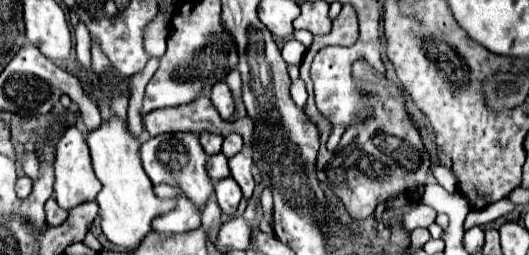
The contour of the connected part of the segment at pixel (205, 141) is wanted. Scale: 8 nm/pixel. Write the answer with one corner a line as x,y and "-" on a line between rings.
205,131
203,135
199,135
199,139
201,139
201,145
207,155
215,155
221,151
221,141
223,141
221,135
211,135
209,131

